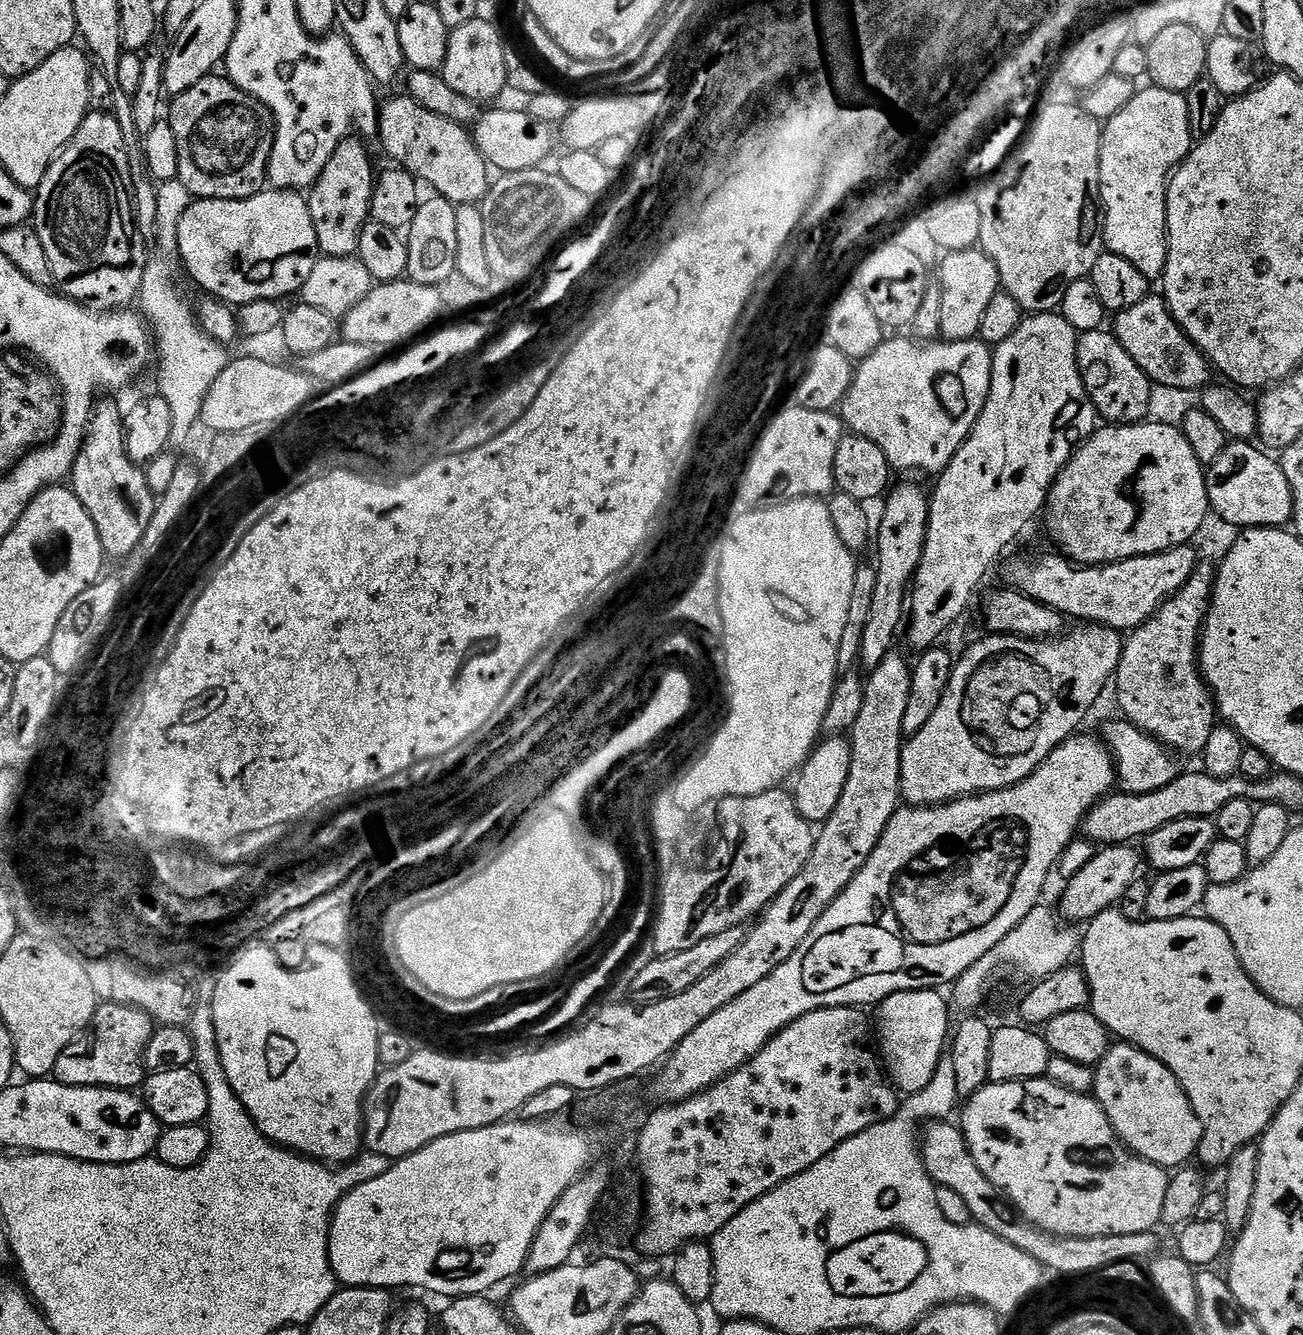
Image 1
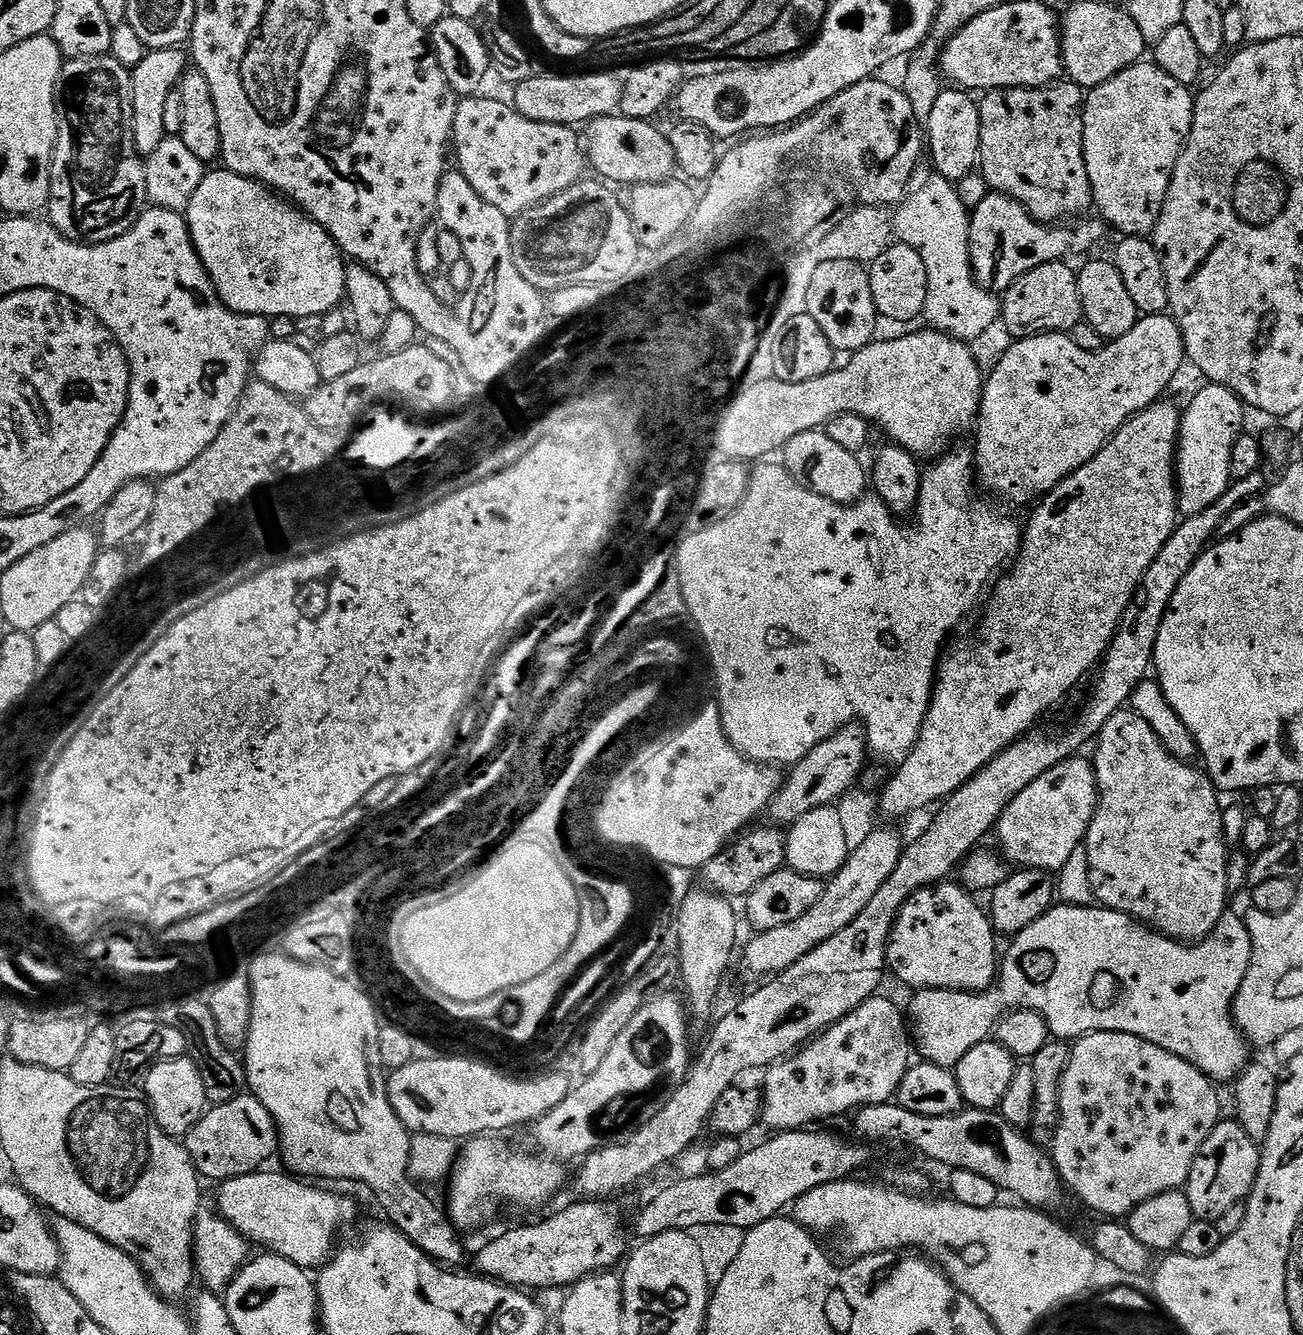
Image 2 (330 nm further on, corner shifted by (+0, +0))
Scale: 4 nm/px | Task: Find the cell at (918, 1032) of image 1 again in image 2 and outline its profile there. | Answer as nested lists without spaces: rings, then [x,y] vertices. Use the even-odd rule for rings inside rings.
[[[1060,902],[1049,908],[1046,914],[1042,914],[1042,918],[1038,918],[1038,922],[1026,926],[1026,930],[1022,930],[1016,936],[1011,937],[1009,944],[1012,945],[1009,946],[1008,953],[1005,956],[1003,953],[1002,959],[999,961],[996,982],[987,992],[954,992],[951,988],[925,987],[923,989],[924,992],[918,993],[913,998],[912,1005],[906,1008],[906,1016],[910,1021],[910,1032],[914,1037],[915,1051],[919,1055],[921,1052],[924,1055],[921,1057],[927,1063],[937,1064],[949,1070],[955,1069],[956,1063],[967,1052],[974,1050],[974,1046],[978,1046],[983,1040],[987,1040],[993,1035],[998,1021],[1005,1015],[1006,1010],[1025,1008],[1042,1014],[1049,1033],[1057,1040],[1075,1042],[1089,1032],[1125,1032],[1126,1034],[1134,1034],[1146,1042],[1154,1042],[1154,1046],[1162,1046],[1162,1050],[1166,1050],[1170,1054],[1178,1054],[1178,1058],[1182,1058],[1186,1062],[1193,1064],[1198,1070],[1202,1070],[1202,1074],[1206,1074],[1209,1080],[1213,1082],[1235,1081],[1236,1077],[1248,1067],[1250,1063],[1250,1057],[1248,1057],[1250,1045],[1245,1040],[1244,1033],[1237,1028],[1236,1021],[1232,1018],[1232,1002],[1235,1000],[1238,990],[1246,978],[1248,963],[1252,961],[1252,939],[1243,915],[1224,915],[1218,922],[1218,926],[1214,926],[1214,930],[1205,940],[1187,944],[1172,940],[1169,936],[1163,936],[1156,929],[1140,923],[1140,921],[1135,920],[1132,916],[1127,916],[1124,912],[1115,912],[1113,908],[1105,908],[1103,906],[1079,908],[1073,904]]]

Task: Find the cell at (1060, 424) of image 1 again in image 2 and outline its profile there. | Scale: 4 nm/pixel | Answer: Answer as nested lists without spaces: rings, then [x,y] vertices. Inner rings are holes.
[[[1171,315],[1163,316],[1140,316],[1136,321],[1134,330],[1130,334],[1122,334],[1122,338],[1109,340],[1103,348],[1097,352],[1082,350],[1072,341],[1071,335],[1063,332],[1044,332],[1040,336],[1031,336],[1025,340],[1018,340],[1012,343],[1010,348],[1003,355],[1002,360],[987,373],[984,382],[984,392],[980,396],[980,415],[974,425],[976,432],[976,448],[974,447],[974,476],[984,488],[989,488],[996,496],[1005,496],[1008,500],[1032,500],[1043,497],[1059,486],[1062,481],[1074,470],[1086,466],[1102,446],[1112,438],[1119,428],[1125,424],[1131,416],[1137,416],[1142,410],[1146,410],[1150,405],[1157,403],[1169,391],[1171,379],[1176,375],[1178,368],[1186,361],[1184,355],[1184,339],[1180,333],[1180,327]]]

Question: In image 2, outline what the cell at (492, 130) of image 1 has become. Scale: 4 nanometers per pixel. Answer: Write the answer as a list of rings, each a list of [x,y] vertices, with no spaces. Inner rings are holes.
[[[619,114],[589,120],[582,132],[582,147],[587,163],[596,167],[595,175],[613,185],[643,186],[671,181],[672,172],[677,171],[676,155],[667,135],[663,131],[660,133],[654,125],[647,120],[635,120]]]

